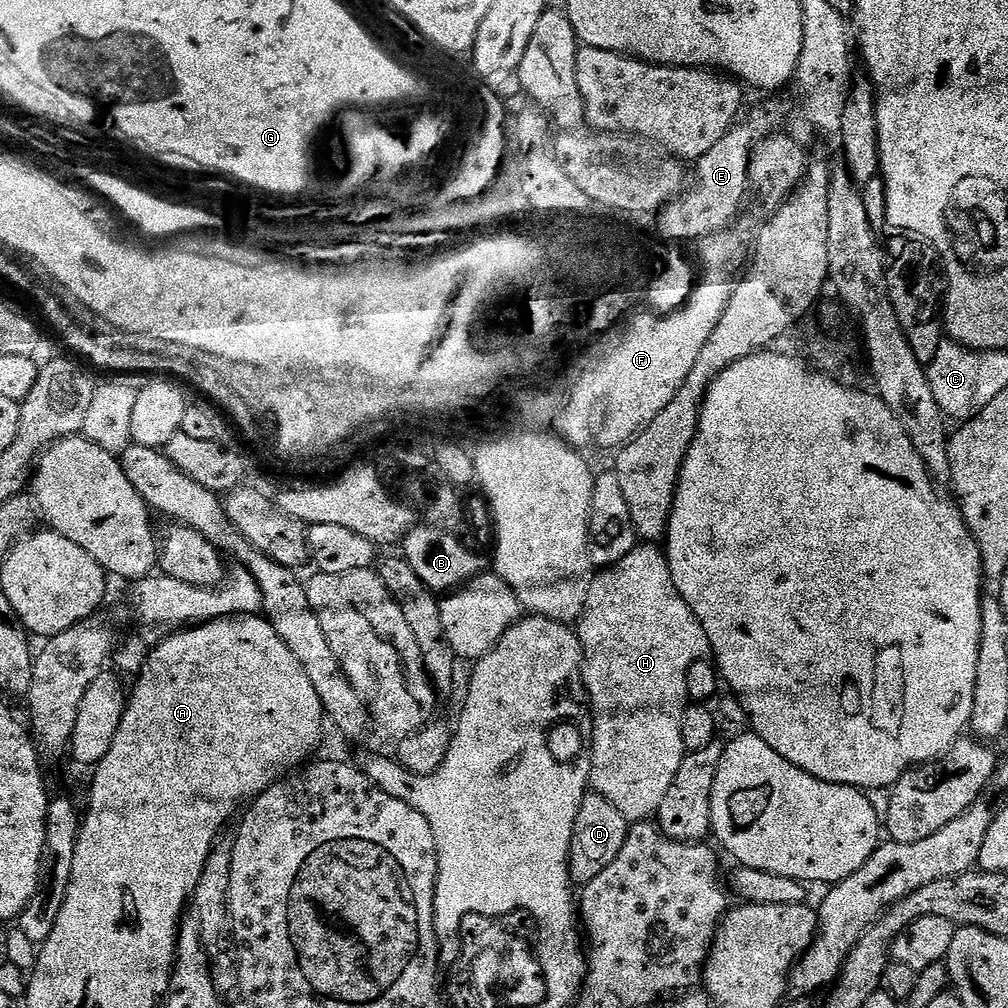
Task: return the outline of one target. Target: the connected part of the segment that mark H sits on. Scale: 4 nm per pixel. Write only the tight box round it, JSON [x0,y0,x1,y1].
[578,543,712,822]

